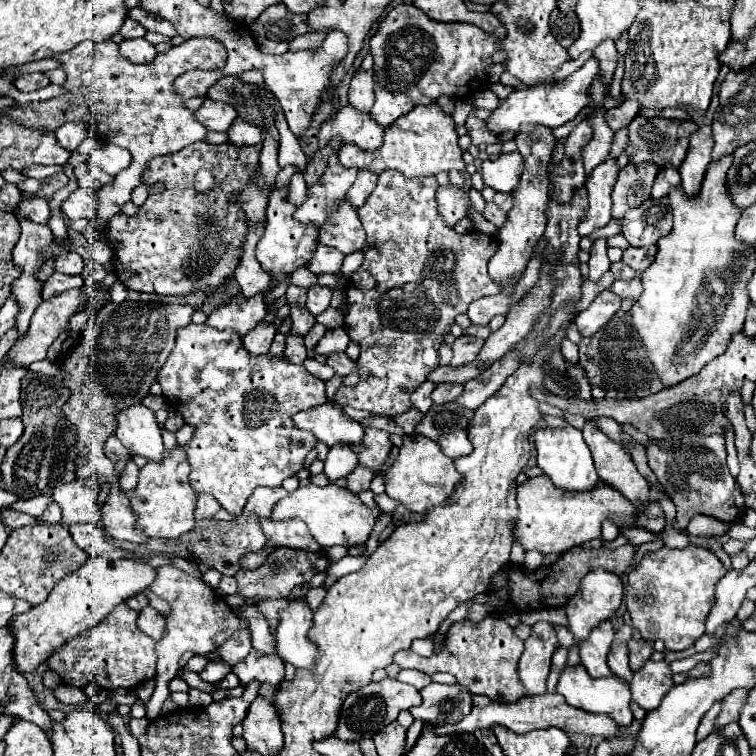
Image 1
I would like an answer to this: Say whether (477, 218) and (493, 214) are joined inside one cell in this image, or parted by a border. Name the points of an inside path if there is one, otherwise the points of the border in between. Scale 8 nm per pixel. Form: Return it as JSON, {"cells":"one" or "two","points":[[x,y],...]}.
{"cells":"two","points":[[483,214],[484,218],[486,218],[488,222],[495,224],[499,229]]}

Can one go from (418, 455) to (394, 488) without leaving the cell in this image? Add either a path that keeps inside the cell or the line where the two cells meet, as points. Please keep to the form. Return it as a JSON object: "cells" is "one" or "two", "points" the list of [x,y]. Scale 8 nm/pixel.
{"cells":"one","points":[[404,469]]}

